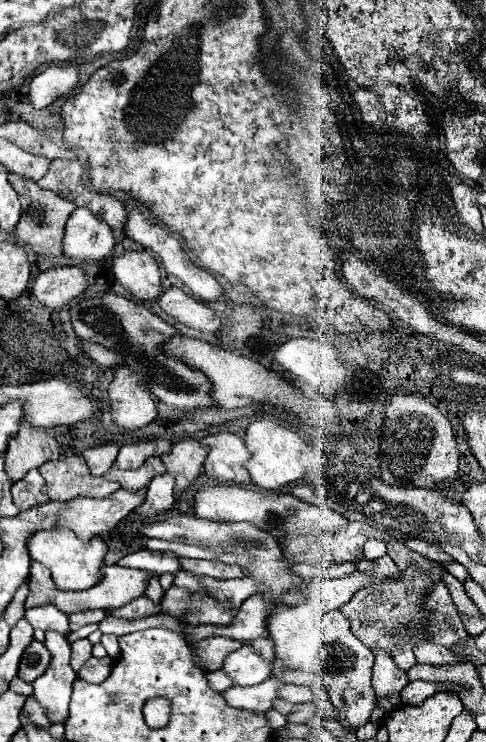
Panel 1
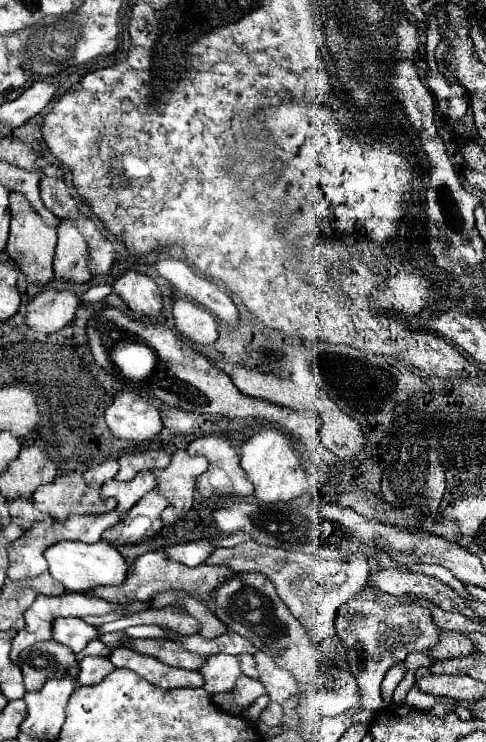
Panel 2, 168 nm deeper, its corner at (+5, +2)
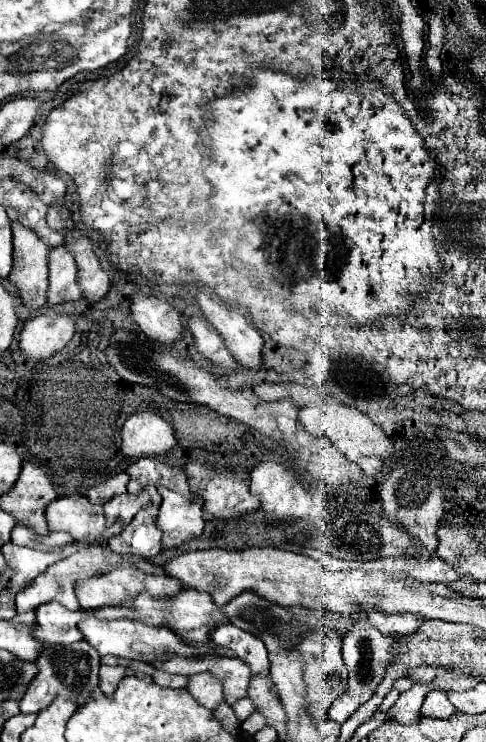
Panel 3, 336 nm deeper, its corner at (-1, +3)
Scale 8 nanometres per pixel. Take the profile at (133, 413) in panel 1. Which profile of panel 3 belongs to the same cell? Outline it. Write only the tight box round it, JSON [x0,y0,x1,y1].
[121,410,177,460]

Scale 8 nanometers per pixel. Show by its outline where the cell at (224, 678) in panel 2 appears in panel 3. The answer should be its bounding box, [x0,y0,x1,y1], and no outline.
[185,672,223,710]

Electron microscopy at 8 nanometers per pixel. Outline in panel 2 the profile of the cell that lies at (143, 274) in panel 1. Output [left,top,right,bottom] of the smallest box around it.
[113,269,161,317]

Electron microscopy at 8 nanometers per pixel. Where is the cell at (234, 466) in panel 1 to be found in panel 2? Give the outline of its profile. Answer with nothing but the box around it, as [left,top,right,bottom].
[187,435,253,495]

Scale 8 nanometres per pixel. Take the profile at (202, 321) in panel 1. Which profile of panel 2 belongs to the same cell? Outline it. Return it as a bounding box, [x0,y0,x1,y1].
[171,299,219,345]

